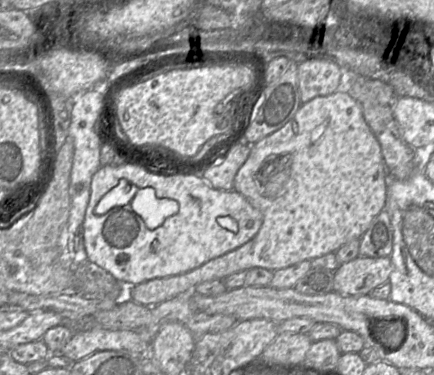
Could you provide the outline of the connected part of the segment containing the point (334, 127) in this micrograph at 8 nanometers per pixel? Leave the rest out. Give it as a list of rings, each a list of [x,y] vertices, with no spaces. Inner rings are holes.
[[[336,91],[302,104],[283,127],[251,146],[247,160],[234,178],[233,190],[242,194],[263,214],[263,223],[258,233],[242,246],[188,272],[151,279],[131,287],[131,300],[148,307],[156,306],[166,300],[192,293],[197,284],[205,281],[221,280],[252,268],[275,271],[336,252],[350,241],[360,240],[373,219],[384,210],[386,203],[389,174],[379,143],[363,117],[361,106],[346,91]],[[271,160],[275,160],[277,166],[287,162],[290,166],[289,178],[282,188],[282,195],[277,198],[265,198],[263,187],[260,187],[261,182],[267,181],[267,165]]]

